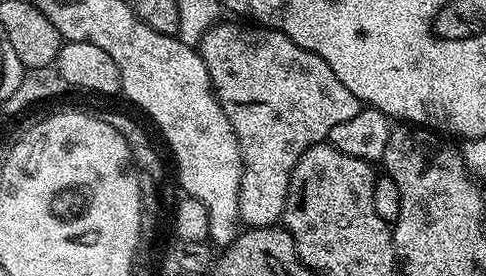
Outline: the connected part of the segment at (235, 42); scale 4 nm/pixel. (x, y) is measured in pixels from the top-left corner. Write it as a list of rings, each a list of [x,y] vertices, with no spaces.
[[[220,21],[209,28],[203,34],[203,40],[197,44],[197,50],[205,61],[211,88],[215,90],[225,117],[229,117],[229,125],[233,125],[233,133],[243,154],[239,190],[240,220],[247,227],[274,227],[282,220],[289,181],[301,153],[315,143],[324,142],[333,125],[341,125],[341,121],[357,117],[361,101],[349,93],[341,81],[337,81],[337,73],[329,69],[324,59],[317,57],[317,53],[309,53],[309,49],[301,49],[301,45],[289,41],[285,33],[262,25],[246,27],[243,21],[231,22],[235,23]]]

